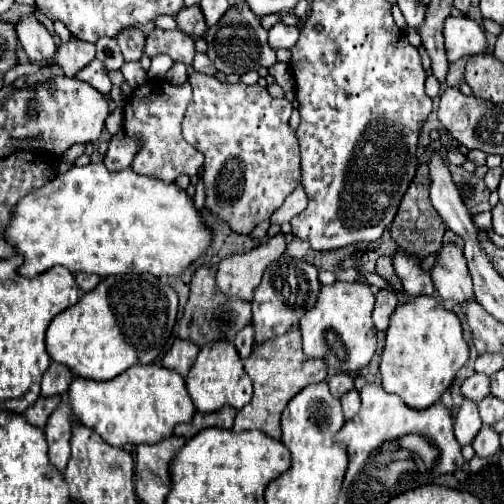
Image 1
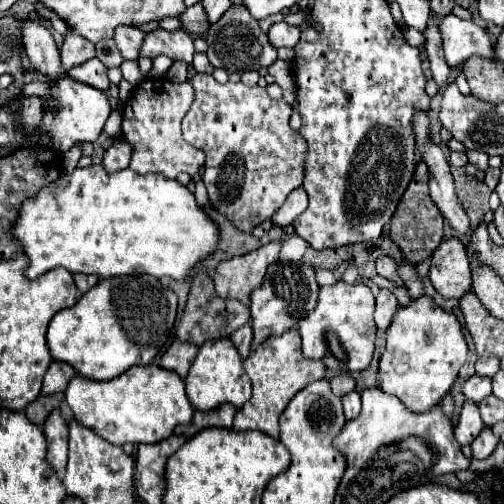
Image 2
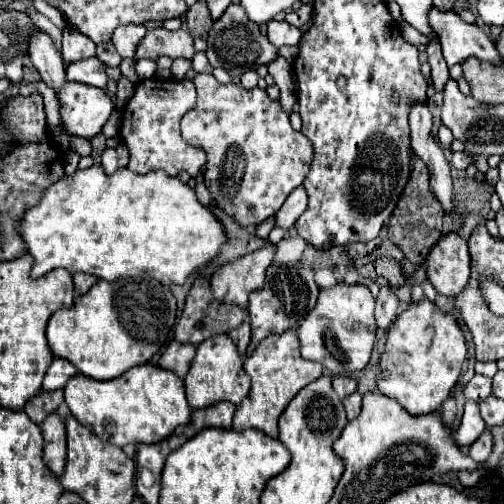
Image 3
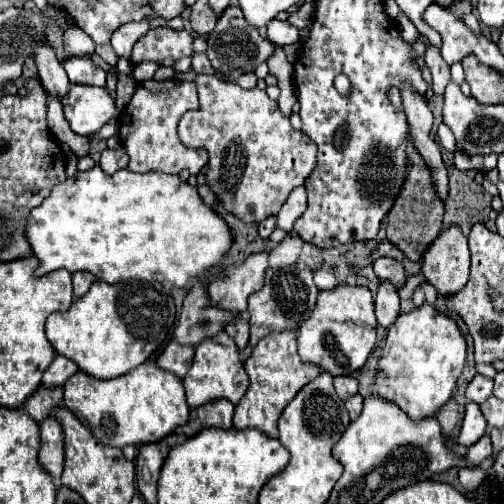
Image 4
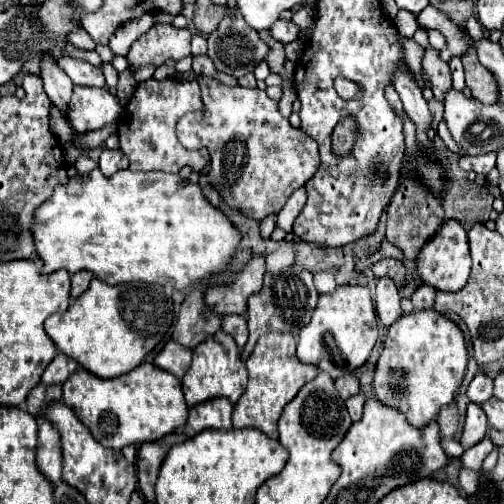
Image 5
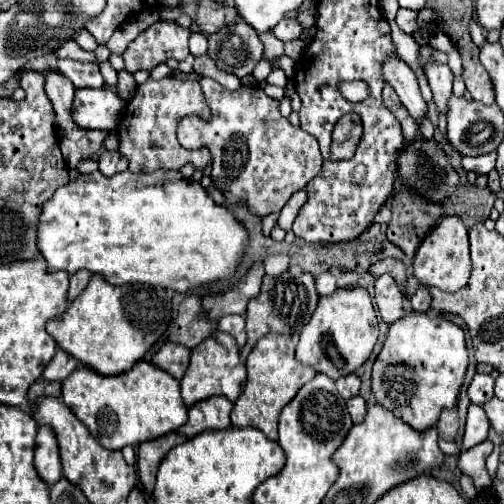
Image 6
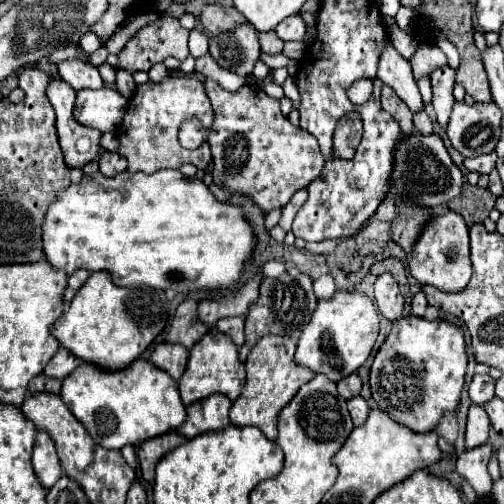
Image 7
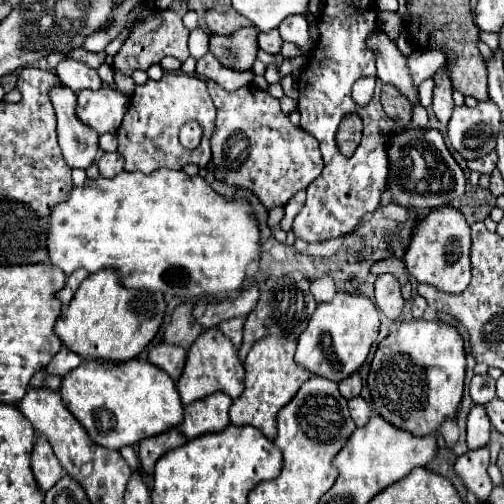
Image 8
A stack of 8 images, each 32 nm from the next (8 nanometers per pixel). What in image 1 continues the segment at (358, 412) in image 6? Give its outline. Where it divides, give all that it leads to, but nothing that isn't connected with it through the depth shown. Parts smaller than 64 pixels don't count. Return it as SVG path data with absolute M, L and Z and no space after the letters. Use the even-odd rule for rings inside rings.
M356 390L346 392L346 394L340 398L340 402L342 402L342 410L344 410L346 420L352 420L352 418L358 414L358 410L360 410L360 394L358 394Z

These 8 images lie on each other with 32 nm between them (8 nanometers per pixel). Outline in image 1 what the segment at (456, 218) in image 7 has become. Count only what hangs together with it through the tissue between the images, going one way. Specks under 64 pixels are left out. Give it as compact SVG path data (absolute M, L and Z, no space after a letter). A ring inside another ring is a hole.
M454 242L442 244L440 252L436 254L436 262L430 270L430 276L438 294L444 300L454 300L462 304L462 300L468 300L474 296L464 250Z

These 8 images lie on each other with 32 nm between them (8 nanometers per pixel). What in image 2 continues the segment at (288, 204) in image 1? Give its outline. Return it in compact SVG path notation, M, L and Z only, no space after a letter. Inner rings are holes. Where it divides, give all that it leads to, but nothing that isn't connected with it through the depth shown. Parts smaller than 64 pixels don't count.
M296 188L290 192L286 202L280 206L280 210L272 216L272 222L278 226L290 226L308 206L308 194L304 188Z

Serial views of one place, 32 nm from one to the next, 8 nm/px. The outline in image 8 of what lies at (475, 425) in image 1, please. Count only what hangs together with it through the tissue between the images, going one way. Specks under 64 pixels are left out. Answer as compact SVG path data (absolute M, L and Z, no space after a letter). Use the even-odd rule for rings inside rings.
M474 404L468 414L468 448L478 450L488 446L490 432L492 432L492 424L488 420L484 406Z

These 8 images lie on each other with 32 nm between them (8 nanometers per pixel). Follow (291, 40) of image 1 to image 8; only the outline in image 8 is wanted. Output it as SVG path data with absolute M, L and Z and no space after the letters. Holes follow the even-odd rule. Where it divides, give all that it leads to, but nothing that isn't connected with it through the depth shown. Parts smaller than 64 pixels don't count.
M302 14L288 16L288 18L284 20L284 24L278 26L278 30L280 30L282 40L296 44L302 54L312 52L314 46L316 46L316 42L314 42L312 36L310 36L310 30L308 30L308 20L306 20L306 16L302 16Z

